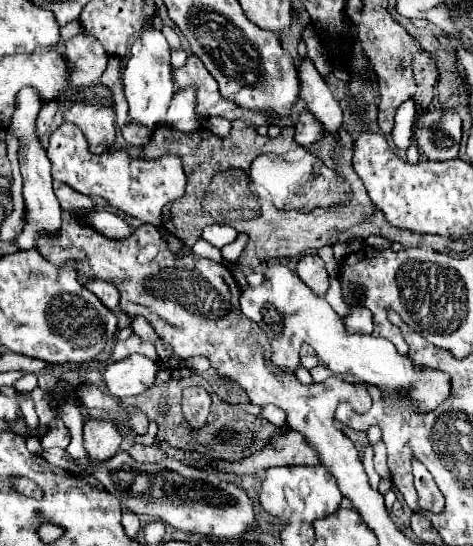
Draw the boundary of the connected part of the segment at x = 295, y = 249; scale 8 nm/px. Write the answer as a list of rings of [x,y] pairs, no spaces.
[[[232,121],[232,129],[226,137],[218,137],[208,129],[198,129],[192,135],[180,135],[168,127],[160,127],[152,135],[154,137],[150,143],[142,147],[146,159],[158,159],[158,155],[176,153],[184,163],[184,171],[188,171],[186,163],[190,165],[186,195],[178,203],[168,205],[168,215],[162,223],[188,249],[192,249],[192,245],[200,239],[206,225],[228,223],[238,233],[244,233],[248,237],[248,245],[236,261],[236,265],[248,269],[256,269],[268,259],[298,259],[306,251],[316,251],[324,245],[366,239],[370,235],[382,235],[388,241],[402,243],[402,247],[432,247],[438,253],[448,253],[444,237],[440,235],[424,235],[390,225],[384,213],[372,207],[368,195],[364,193],[364,187],[360,187],[360,197],[356,197],[356,201],[332,209],[316,209],[310,213],[276,209],[270,201],[258,199],[258,195],[250,191],[248,185],[250,163],[258,157],[258,133],[244,121]]]

